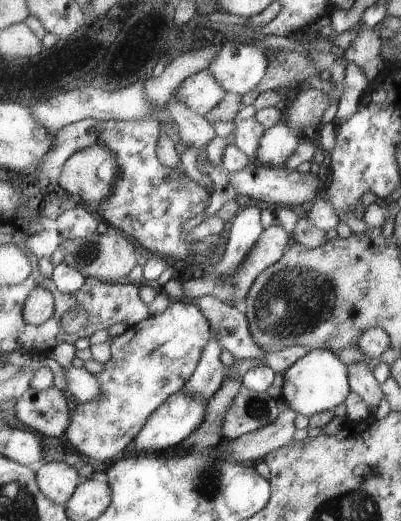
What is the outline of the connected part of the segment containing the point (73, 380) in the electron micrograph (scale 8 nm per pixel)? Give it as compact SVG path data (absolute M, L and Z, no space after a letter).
M84 367L64 369L67 393L76 403L89 403L101 396L101 382L96 374Z

